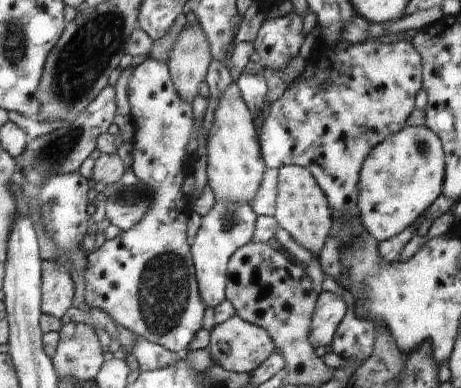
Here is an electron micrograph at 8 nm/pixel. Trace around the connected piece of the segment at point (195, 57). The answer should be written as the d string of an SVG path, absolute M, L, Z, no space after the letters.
M186 26L186 30L177 38L167 64L179 96L192 105L199 86L203 84L205 76L209 76L211 64L209 44L201 27Z

